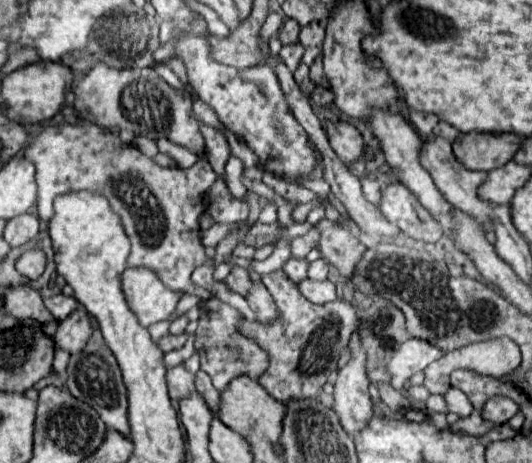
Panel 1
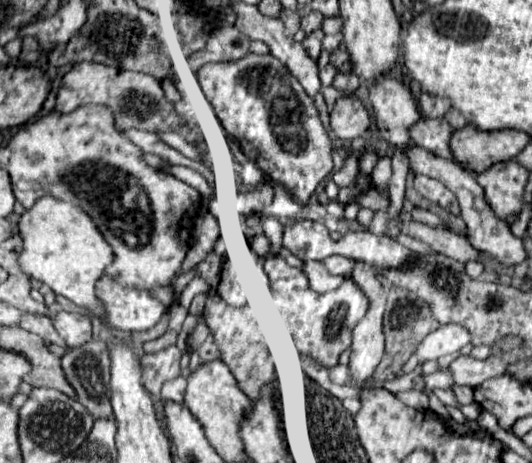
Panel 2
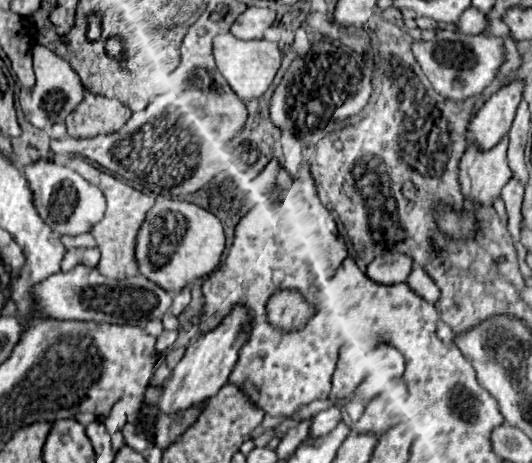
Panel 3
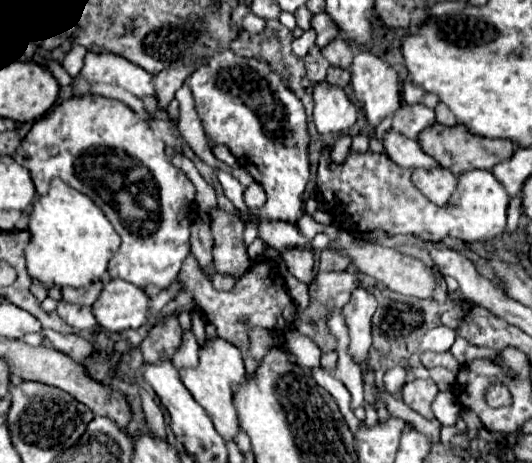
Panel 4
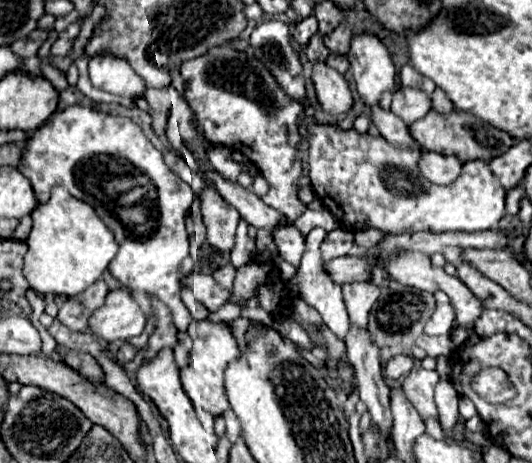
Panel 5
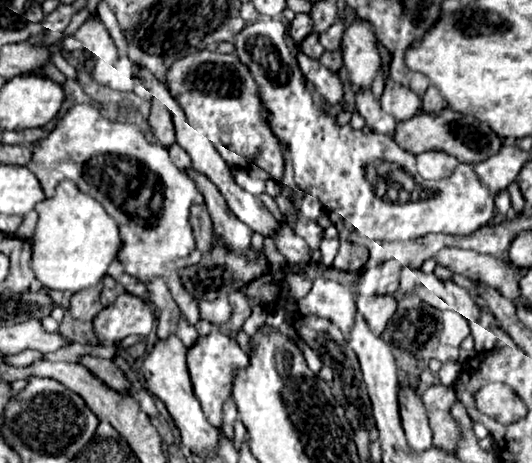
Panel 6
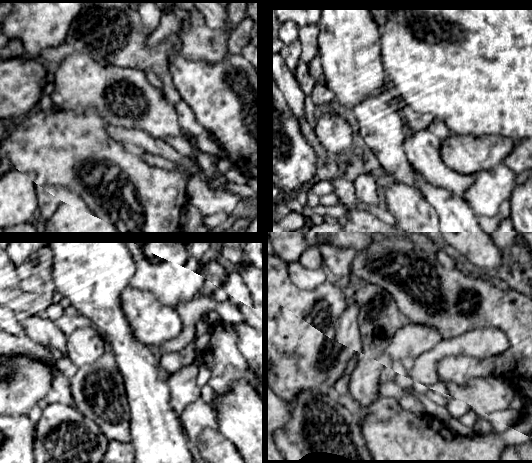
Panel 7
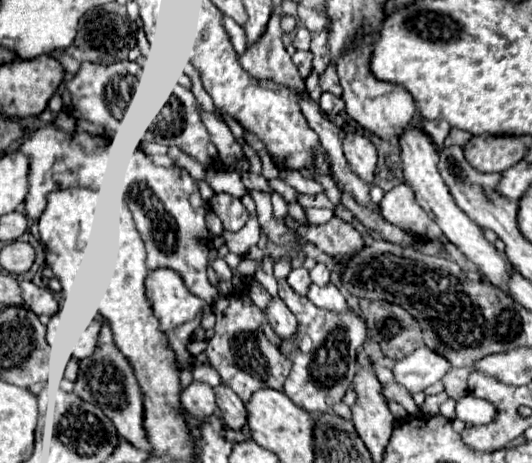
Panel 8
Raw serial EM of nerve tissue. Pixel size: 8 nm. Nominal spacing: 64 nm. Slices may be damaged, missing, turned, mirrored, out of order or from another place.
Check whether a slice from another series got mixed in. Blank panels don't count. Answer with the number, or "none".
3

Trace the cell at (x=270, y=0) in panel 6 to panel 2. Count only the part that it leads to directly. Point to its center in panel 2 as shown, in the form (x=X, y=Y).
(x=270, y=5)

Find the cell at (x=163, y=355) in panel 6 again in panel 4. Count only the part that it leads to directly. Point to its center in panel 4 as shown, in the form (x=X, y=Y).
(x=193, y=429)

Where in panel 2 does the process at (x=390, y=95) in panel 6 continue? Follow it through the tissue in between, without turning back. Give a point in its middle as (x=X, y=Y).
(x=434, y=134)

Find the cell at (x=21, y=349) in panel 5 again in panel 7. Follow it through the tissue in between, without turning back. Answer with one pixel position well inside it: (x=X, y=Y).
(x=6, y=319)

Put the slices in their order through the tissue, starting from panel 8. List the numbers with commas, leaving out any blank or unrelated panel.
8, 1, 7, 2, 4, 5, 6

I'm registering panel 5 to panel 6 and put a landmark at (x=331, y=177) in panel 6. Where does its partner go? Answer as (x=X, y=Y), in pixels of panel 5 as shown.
(x=340, y=175)

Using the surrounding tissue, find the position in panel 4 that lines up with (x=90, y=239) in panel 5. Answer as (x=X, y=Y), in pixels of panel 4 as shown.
(x=88, y=229)

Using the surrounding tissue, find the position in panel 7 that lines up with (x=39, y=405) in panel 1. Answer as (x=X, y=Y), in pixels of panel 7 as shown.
(x=45, y=423)

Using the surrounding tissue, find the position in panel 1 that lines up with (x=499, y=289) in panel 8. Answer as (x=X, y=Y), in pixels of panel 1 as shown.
(x=479, y=283)

